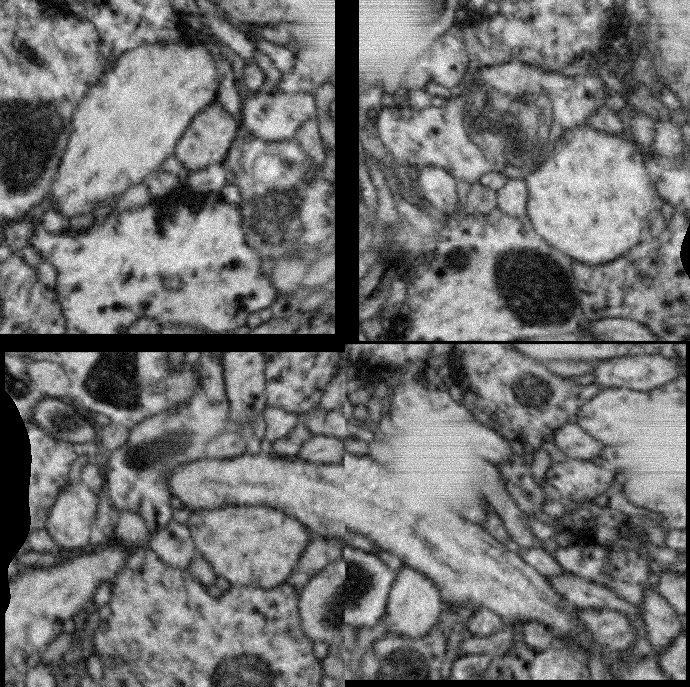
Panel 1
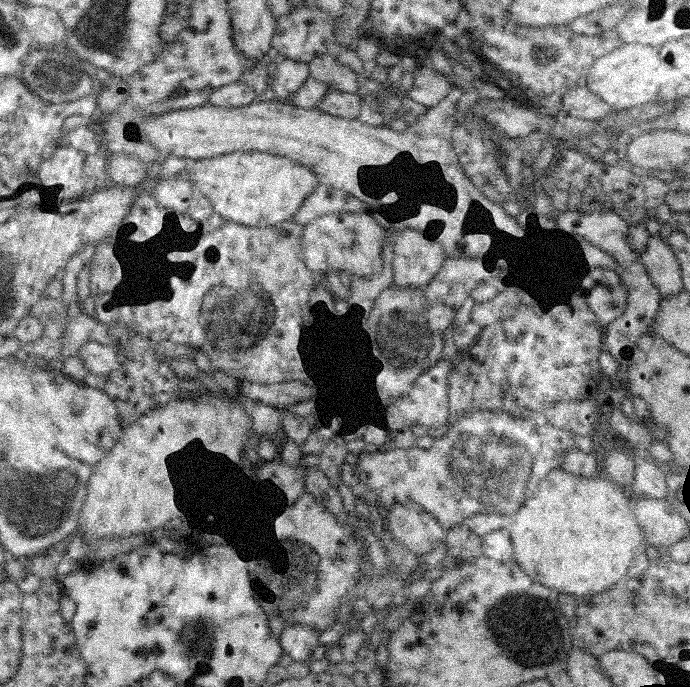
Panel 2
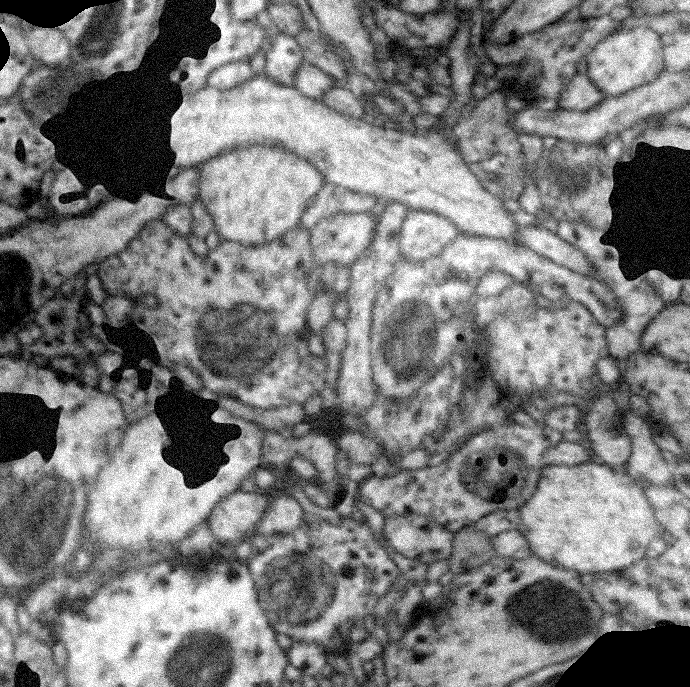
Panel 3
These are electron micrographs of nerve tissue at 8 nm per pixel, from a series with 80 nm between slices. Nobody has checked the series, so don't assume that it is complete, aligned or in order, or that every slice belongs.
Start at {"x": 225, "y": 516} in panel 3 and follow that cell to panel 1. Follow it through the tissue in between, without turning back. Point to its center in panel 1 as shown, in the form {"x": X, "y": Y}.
{"x": 208, "y": 138}

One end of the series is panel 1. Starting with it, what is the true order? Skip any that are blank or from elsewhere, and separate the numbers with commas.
1, 2, 3

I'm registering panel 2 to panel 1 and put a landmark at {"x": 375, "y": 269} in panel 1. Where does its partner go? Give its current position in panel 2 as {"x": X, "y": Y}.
{"x": 357, "y": 623}

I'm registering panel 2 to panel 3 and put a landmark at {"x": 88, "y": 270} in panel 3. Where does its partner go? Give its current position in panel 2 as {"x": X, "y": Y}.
{"x": 85, "y": 260}

